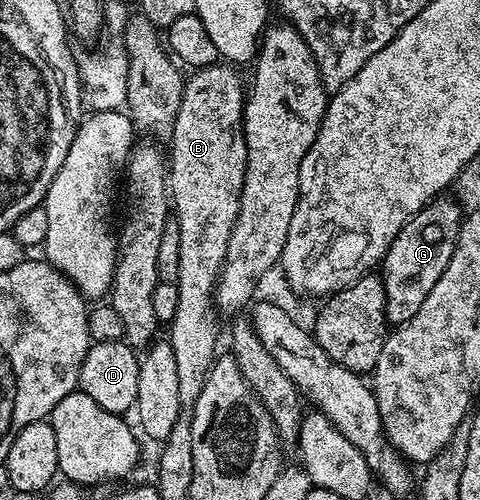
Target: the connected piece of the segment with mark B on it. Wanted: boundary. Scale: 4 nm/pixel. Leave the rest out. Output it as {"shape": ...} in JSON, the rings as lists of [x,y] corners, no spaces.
{"shape":[[[218,63],[192,70],[185,77],[179,115],[175,115],[173,136],[167,142],[167,184],[171,194],[171,209],[179,227],[179,275],[176,280],[179,303],[173,321],[167,325],[167,339],[175,353],[176,370],[179,371],[179,399],[185,407],[193,406],[199,399],[199,391],[203,391],[209,366],[215,360],[213,348],[217,345],[219,314],[215,308],[213,290],[217,288],[217,280],[227,255],[227,243],[239,215],[247,167],[243,124],[247,93],[246,90],[241,90],[241,77],[236,72],[240,73],[232,64]]]}

